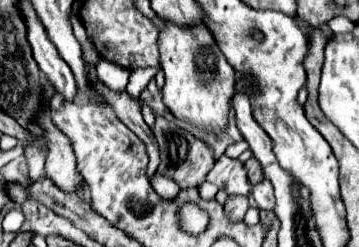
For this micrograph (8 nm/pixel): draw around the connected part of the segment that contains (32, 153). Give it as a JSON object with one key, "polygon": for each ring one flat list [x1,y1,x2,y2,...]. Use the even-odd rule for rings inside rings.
{"polygon":[[35,142,31,146,25,146,25,158,29,162,29,176,31,176,31,180,41,180,45,176,45,172,43,172,45,156,41,154,41,144]]}

